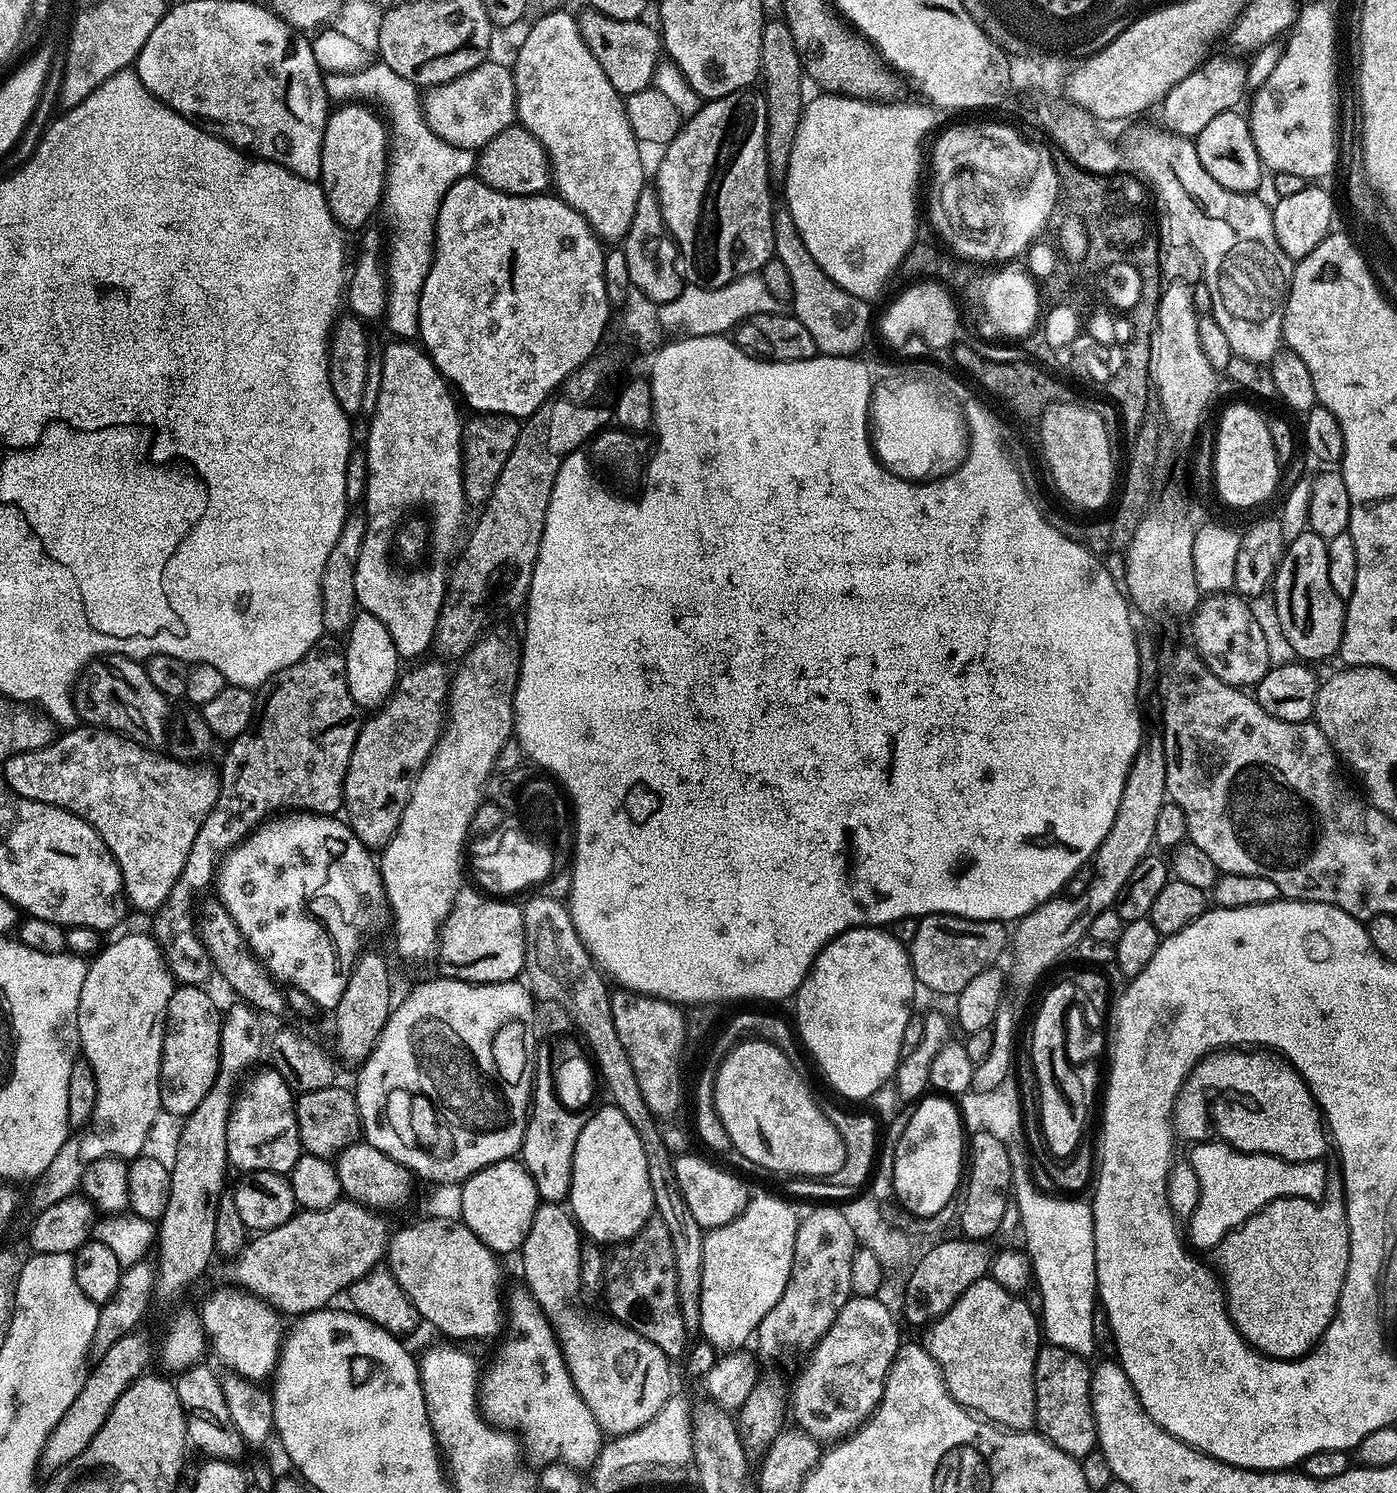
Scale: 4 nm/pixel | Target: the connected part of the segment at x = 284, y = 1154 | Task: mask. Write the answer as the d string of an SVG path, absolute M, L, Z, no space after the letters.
M265 1066L248 1081L239 1085L232 1101L226 1126L226 1150L228 1163L241 1173L279 1172L291 1173L294 1162L302 1155L296 1102L294 1093L276 1069Z

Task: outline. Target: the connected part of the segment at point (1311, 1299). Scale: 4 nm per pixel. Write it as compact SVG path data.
M1336 1168L1329 1169L1327 1174L1326 1190L1323 1196L1332 1196L1332 1200L1319 1200L1317 1203L1312 1200L1298 1200L1296 1197L1284 1197L1268 1203L1251 1216L1244 1224L1240 1224L1234 1231L1230 1231L1216 1244L1212 1250L1214 1255L1215 1273L1219 1276L1221 1287L1224 1290L1225 1304L1228 1308L1228 1317L1239 1334L1256 1351L1260 1351L1269 1359L1295 1360L1305 1356L1319 1343L1333 1315L1336 1313L1337 1304L1340 1301L1342 1286L1345 1282L1346 1270L1349 1266L1350 1238L1348 1207L1344 1196L1343 1173Z

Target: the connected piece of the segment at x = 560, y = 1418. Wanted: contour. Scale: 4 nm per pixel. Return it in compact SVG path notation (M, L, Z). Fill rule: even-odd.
M519 1287L509 1294L508 1300L506 1296L506 1324L512 1327L516 1336L510 1337L497 1350L496 1357L489 1362L485 1372L483 1369L478 1380L478 1411L493 1428L515 1434L522 1445L523 1455L525 1452L537 1466L559 1462L575 1470L591 1469L602 1447L600 1427L594 1414L590 1414L590 1406L586 1406L570 1378L564 1355L560 1352L560 1343L552 1331L552 1323L527 1287Z

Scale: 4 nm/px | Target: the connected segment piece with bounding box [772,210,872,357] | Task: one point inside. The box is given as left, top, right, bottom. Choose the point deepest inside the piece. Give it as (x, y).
(837, 320)

